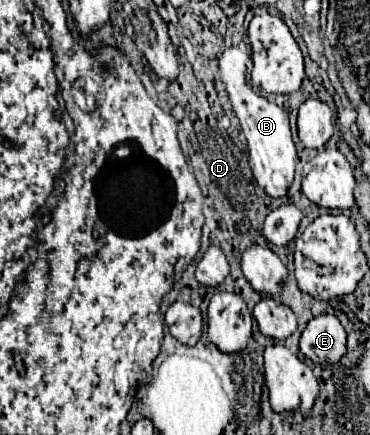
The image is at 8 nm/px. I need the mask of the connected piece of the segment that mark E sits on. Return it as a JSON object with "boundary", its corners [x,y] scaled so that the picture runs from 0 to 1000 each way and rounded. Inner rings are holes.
{"boundary":[[[908,724],[843,729],[816,761],[811,807],[854,839],[914,834],[935,811],[935,761]]]}

